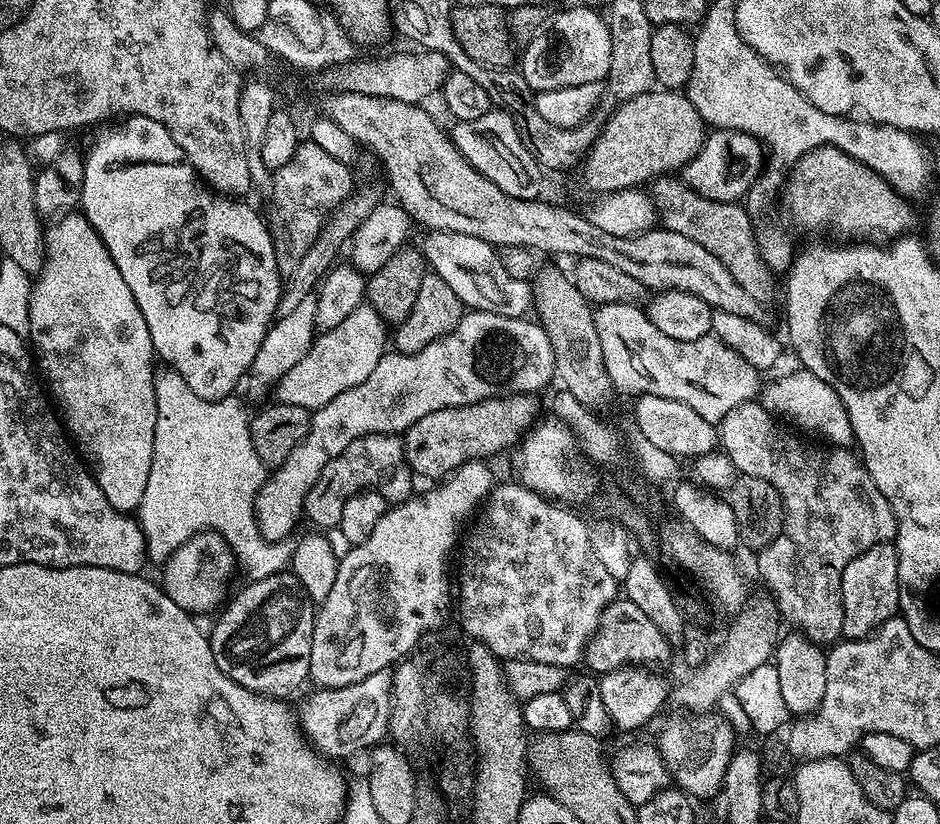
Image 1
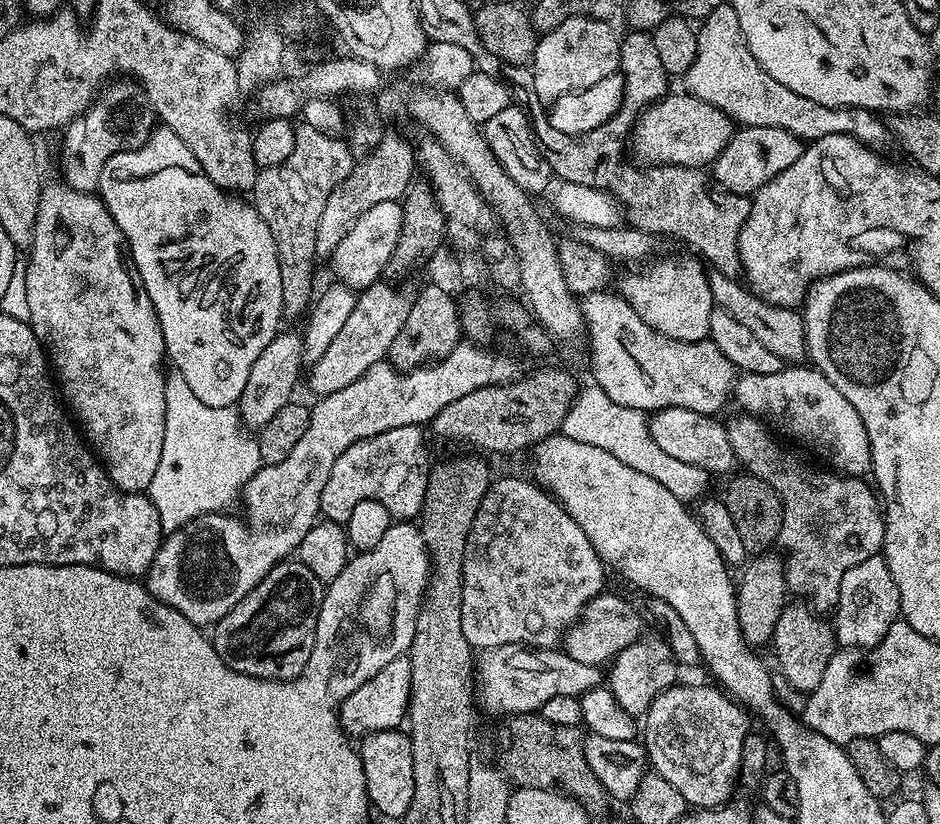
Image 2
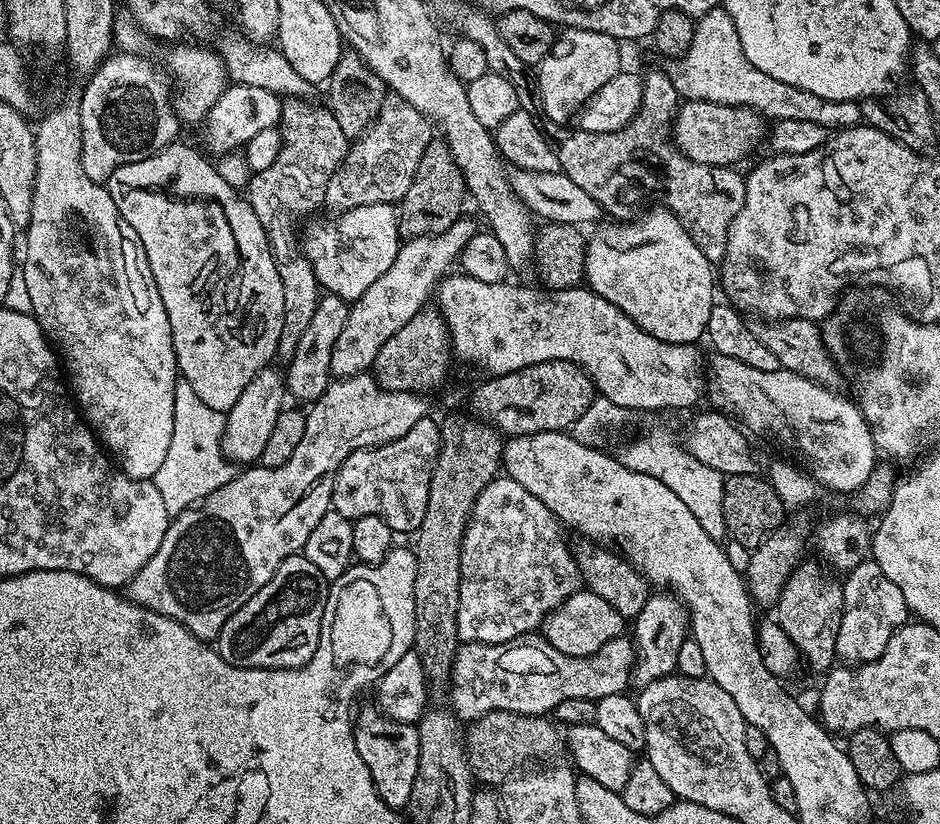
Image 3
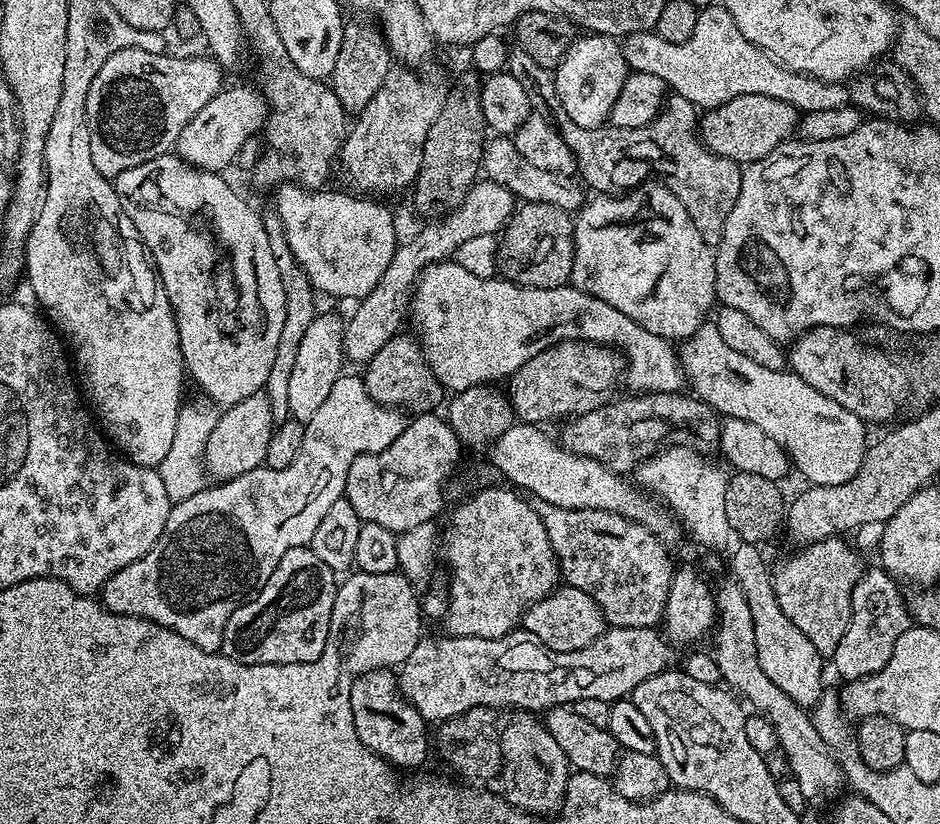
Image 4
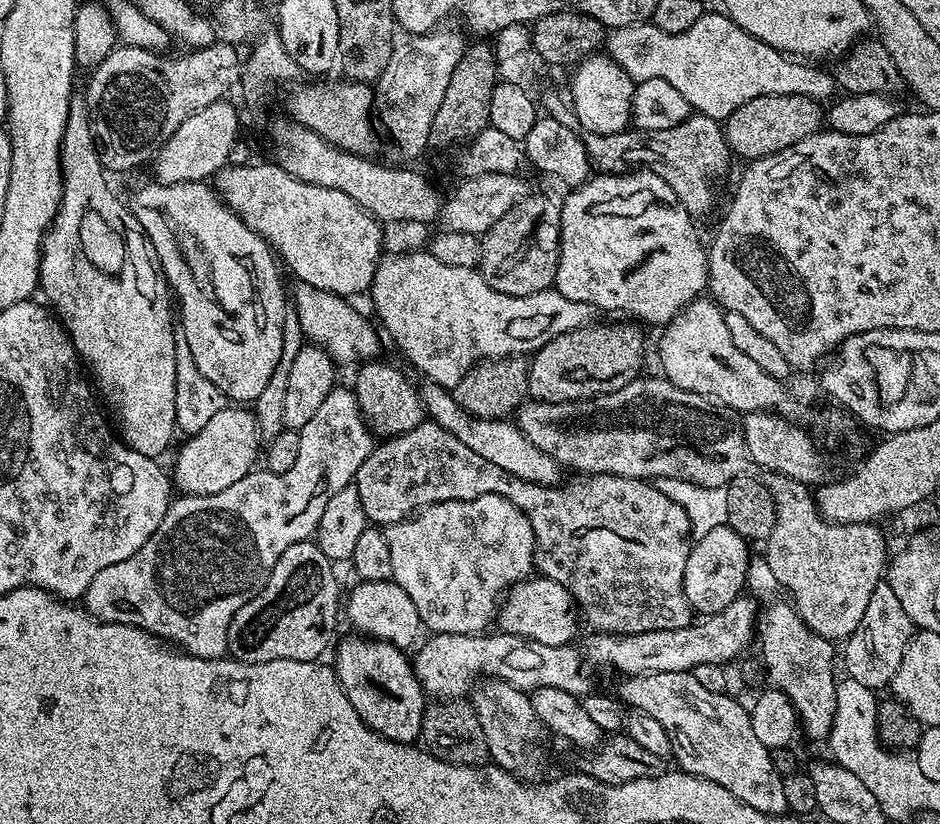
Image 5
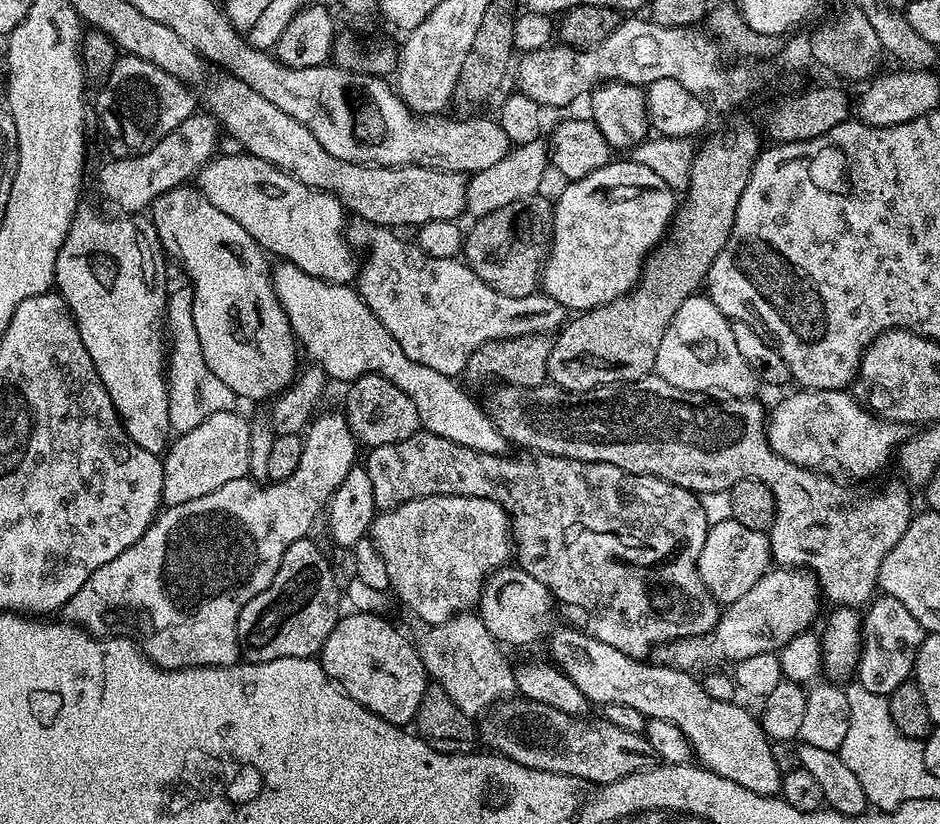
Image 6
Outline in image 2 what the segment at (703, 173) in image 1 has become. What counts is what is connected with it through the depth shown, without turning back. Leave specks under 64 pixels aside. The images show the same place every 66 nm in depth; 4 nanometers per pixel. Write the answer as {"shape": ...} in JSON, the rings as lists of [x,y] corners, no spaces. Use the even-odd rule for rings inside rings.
{"shape":[[[742,126],[733,131],[726,150],[712,161],[710,176],[725,193],[754,194],[767,180],[782,174],[786,166],[794,166],[804,149],[800,137],[790,134],[790,130],[776,126]]]}

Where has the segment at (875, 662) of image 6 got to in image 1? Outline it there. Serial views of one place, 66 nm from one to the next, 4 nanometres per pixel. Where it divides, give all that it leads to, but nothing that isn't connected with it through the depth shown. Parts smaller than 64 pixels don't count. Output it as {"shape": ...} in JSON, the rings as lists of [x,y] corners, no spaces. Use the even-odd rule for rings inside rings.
{"shape":[[[891,543],[879,544],[854,558],[842,574],[843,635],[850,640],[871,636],[877,628],[897,615],[902,589],[898,578],[898,558]]]}

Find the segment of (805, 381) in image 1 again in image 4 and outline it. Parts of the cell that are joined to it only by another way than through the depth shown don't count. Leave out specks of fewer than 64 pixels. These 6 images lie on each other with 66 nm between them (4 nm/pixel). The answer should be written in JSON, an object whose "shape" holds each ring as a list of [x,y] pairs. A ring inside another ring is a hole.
{"shape":[[[712,322],[704,323],[696,333],[683,341],[679,345],[678,355],[687,383],[690,388],[692,384],[691,391],[699,399],[721,417],[750,422],[758,426],[758,430],[766,430],[770,438],[774,438],[787,450],[795,467],[797,464],[801,474],[808,479],[809,485],[838,486],[842,482],[850,482],[850,478],[858,474],[864,461],[866,445],[869,443],[868,436],[864,433],[865,421],[846,410],[846,406],[838,406],[834,398],[826,398],[826,394],[814,390],[814,386],[806,386],[806,382],[802,382],[802,378],[798,378],[795,372],[775,372],[766,370],[766,366],[758,366],[758,362],[750,362],[750,358],[738,354],[738,350],[726,346],[726,338],[722,338]]]}

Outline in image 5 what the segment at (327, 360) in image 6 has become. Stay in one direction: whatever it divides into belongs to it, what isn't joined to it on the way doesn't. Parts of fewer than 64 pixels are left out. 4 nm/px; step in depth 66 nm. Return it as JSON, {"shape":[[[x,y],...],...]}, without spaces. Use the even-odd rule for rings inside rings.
{"shape":[[[297,283],[295,285],[296,293],[291,293],[290,300],[294,305],[296,313],[298,314],[298,322],[304,331],[305,341],[311,342],[332,355],[333,360],[337,365],[344,366],[344,364],[352,364],[351,366],[359,366],[365,362],[371,362],[381,355],[380,353],[380,336],[377,325],[367,320],[358,309],[355,308],[355,303],[349,302],[343,296],[335,296],[326,290],[318,290],[309,284]],[[431,382],[425,385],[422,388],[422,395],[427,419],[442,426],[442,430],[450,430],[450,434],[454,434],[458,442],[466,442],[466,446],[474,450],[474,454],[486,458],[486,462],[494,462],[494,466],[502,466],[502,470],[526,482],[552,486],[559,481],[556,479],[559,478],[560,472],[562,473],[561,465],[557,464],[554,458],[550,458],[550,454],[538,450],[538,446],[534,446],[534,442],[530,442],[530,438],[526,438],[526,434],[522,434],[522,430],[515,423],[507,419],[479,420],[466,410],[462,410],[462,406],[458,406],[449,389]]]}

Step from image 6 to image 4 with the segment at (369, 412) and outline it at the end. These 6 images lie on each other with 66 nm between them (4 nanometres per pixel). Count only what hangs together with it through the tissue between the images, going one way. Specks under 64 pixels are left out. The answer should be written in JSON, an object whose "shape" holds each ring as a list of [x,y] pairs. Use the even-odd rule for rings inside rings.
{"shape":[[[397,334],[363,365],[362,379],[370,398],[374,398],[376,404],[387,408],[403,410],[412,416],[421,416],[423,412],[430,412],[440,407],[446,400],[446,389],[438,382],[438,378],[430,370],[430,366],[424,363],[424,357],[420,355],[420,345],[411,335]]]}

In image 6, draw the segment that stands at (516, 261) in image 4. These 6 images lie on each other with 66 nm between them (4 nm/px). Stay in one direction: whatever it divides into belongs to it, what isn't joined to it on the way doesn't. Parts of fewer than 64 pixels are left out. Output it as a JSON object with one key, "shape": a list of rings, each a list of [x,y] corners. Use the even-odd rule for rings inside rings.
{"shape":[[[544,194],[518,198],[502,210],[479,217],[472,229],[467,229],[462,259],[486,286],[510,298],[526,298],[537,291],[542,280],[544,261],[552,238],[552,210],[554,204]]]}

